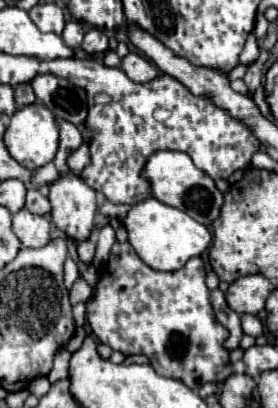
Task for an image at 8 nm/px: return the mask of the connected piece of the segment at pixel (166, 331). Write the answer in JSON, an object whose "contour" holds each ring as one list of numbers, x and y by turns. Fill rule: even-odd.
{"contour":[[117,241,107,269,87,301,87,321,101,343,127,355,147,355,161,377,179,379,191,389,209,381,225,381,233,371,229,351,223,347,229,331,215,319,201,257,193,257,185,267,165,273,145,265,129,241]]}

